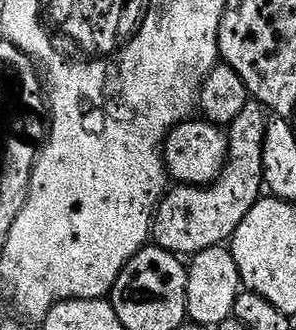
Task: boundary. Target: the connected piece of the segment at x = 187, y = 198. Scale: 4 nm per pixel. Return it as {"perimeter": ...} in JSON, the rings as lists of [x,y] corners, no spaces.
{"perimeter":[[[249,102],[242,108],[237,119],[227,128],[228,159],[221,175],[217,177],[221,188],[217,188],[217,192],[181,192],[181,196],[173,196],[173,200],[165,204],[165,212],[155,213],[157,246],[174,254],[196,254],[220,245],[220,240],[228,241],[232,237],[234,230],[240,226],[241,219],[257,203],[263,192],[261,150],[266,121],[266,109],[260,104]]]}

